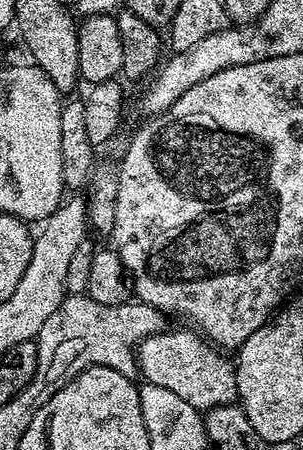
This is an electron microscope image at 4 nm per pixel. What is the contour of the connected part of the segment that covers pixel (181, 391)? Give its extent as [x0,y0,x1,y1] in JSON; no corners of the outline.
[137,329,237,412]

